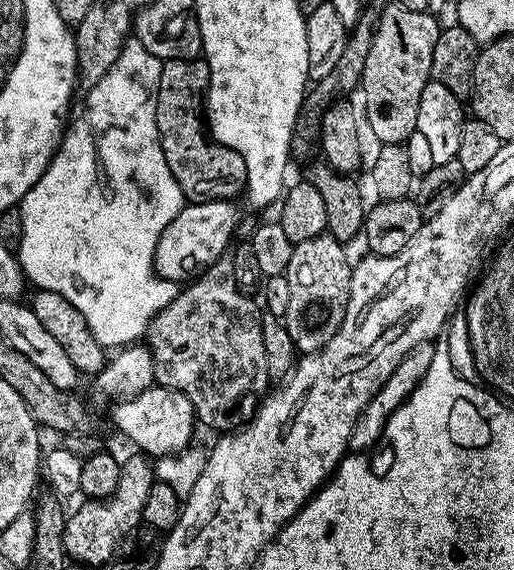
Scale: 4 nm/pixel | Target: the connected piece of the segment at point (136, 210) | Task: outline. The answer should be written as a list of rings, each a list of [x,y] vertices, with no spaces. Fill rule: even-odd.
[[[137,40],[127,41],[126,45],[122,47],[116,64],[112,64],[110,73],[105,74],[101,82],[97,82],[85,91],[86,107],[83,108],[82,115],[74,123],[72,123],[73,121],[69,123],[68,129],[62,135],[62,143],[58,145],[58,150],[54,154],[54,161],[48,164],[44,176],[40,176],[40,180],[36,180],[36,184],[32,184],[32,188],[20,203],[24,220],[24,240],[16,252],[16,257],[18,263],[22,265],[22,272],[26,275],[27,283],[33,284],[39,290],[60,292],[60,296],[64,296],[64,300],[68,300],[68,304],[72,304],[72,308],[76,308],[76,312],[80,312],[80,316],[84,316],[92,336],[96,336],[96,340],[103,348],[110,348],[110,346],[125,348],[137,343],[145,335],[146,329],[150,327],[151,320],[168,304],[172,304],[172,300],[178,295],[180,289],[179,283],[169,282],[154,270],[156,244],[160,240],[164,228],[168,228],[168,224],[172,224],[172,220],[181,212],[184,205],[182,189],[180,184],[176,184],[176,176],[172,176],[172,172],[168,168],[156,128],[154,105],[158,99],[162,64],[163,59],[152,56],[152,52],[144,49]]]

